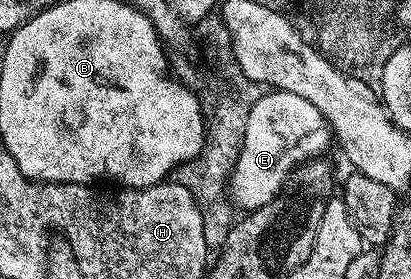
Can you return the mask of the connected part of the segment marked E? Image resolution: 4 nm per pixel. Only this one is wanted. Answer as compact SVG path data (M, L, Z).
M274 89L268 90L267 95L263 95L254 104L250 104L247 112L247 124L245 125L245 137L241 145L241 153L235 162L235 168L229 172L229 194L232 204L240 212L246 213L255 211L261 205L269 205L277 193L287 183L291 172L299 166L300 163L306 163L308 159L313 159L324 154L327 146L332 146L333 132L327 118L305 97L297 97L297 93L285 93Z

